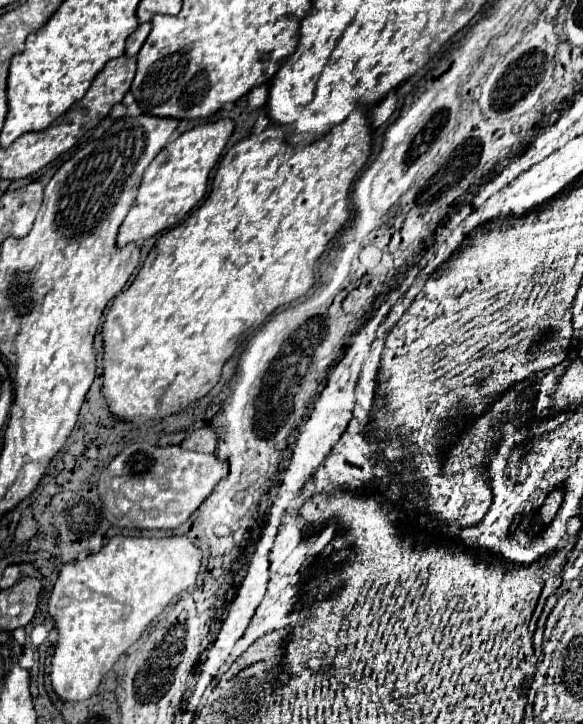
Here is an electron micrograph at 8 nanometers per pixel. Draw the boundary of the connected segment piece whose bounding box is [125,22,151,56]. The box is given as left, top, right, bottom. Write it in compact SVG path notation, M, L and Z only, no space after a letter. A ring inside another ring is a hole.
M151 22L141 24L141 26L127 38L127 50L125 50L125 54L127 54L127 56L137 56L139 50L141 50L141 46L143 46L143 42L145 42L147 36L149 36L149 32L151 32Z

